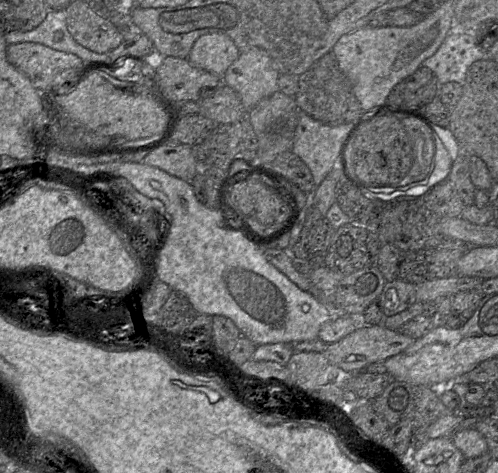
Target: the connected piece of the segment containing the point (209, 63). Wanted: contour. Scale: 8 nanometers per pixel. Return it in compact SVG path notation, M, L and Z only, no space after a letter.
M211 32L200 36L194 42L188 60L201 69L223 77L239 54L239 49L229 36L220 32Z

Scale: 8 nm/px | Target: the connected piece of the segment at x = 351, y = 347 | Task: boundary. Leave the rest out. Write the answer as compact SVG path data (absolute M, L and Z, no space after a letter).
M383 324L366 325L359 327L337 342L328 344L325 357L330 363L339 367L348 374L356 374L361 371L383 371L383 362L408 348L414 339L403 334L399 330L392 330Z

